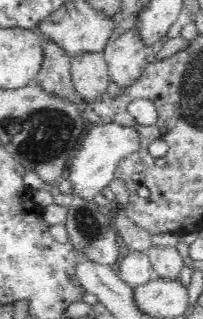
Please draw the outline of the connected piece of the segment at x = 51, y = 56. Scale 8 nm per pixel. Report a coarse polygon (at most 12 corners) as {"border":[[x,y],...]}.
{"border":[[40,31],[43,62],[35,82],[76,102],[73,57]]}

